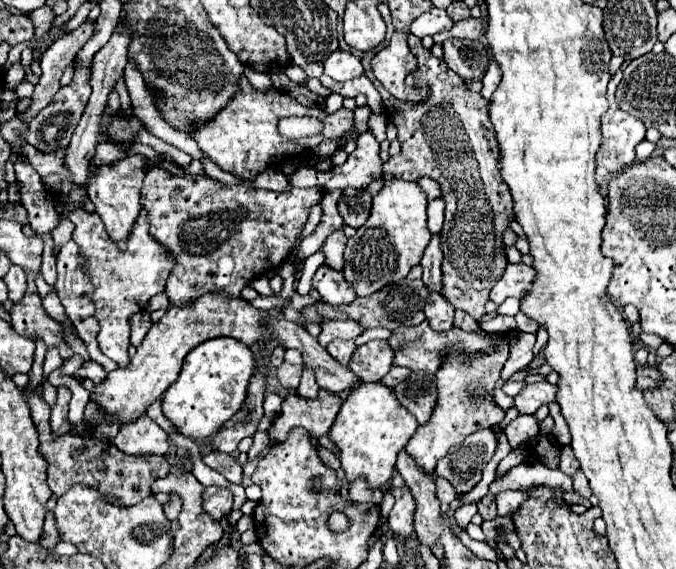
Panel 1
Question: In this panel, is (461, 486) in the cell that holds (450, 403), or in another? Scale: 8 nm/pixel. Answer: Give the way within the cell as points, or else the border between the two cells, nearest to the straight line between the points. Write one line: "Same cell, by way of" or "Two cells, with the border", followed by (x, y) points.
Two cells, with the border (434, 476), (434, 468), (438, 460), (446, 456), (451, 447), (460, 445), (466, 439), (466, 436), (474, 432), (491, 429)

